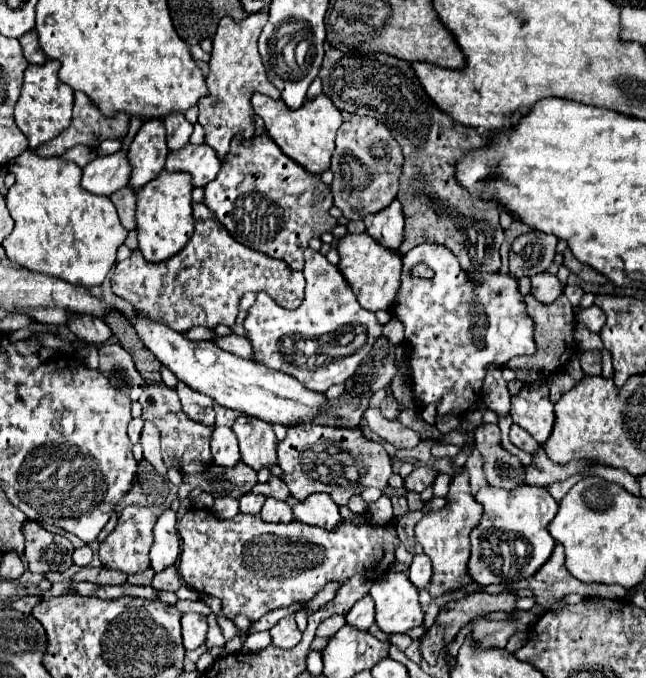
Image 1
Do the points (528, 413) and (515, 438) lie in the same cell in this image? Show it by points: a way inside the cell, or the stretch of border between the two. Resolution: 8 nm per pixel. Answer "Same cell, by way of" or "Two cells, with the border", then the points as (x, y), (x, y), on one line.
Two cells, with the border (514, 424), (519, 425), (520, 427), (522, 427), (522, 429), (528, 431), (528, 433), (542, 447)

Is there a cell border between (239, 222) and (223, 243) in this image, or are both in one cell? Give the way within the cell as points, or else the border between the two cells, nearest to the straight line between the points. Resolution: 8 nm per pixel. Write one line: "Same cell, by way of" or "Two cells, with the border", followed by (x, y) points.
Two cells, with the border (203, 203), (208, 206), (208, 209), (214, 213), (216, 219), (224, 225), (225, 230), (238, 243), (266, 254), (268, 257), (280, 259)

